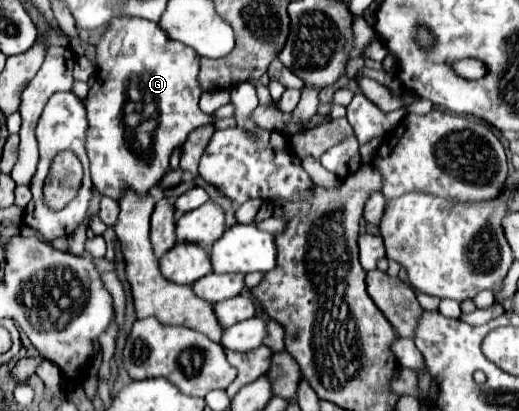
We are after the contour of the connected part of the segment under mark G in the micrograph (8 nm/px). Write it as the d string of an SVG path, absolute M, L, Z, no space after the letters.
M111 21L111 27L107 27L105 35L97 43L97 81L85 99L89 109L91 177L93 187L103 197L119 201L127 191L133 191L139 197L147 197L149 189L159 185L159 181L169 171L169 157L173 149L183 145L193 129L213 123L211 115L199 109L199 97L203 93L197 79L199 61L201 57L191 47L169 39L167 33L153 21Z

